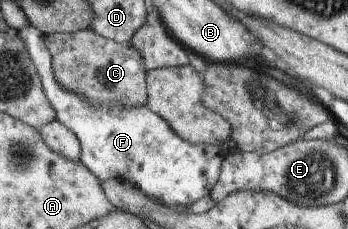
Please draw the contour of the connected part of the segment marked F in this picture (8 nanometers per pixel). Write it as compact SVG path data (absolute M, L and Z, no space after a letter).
M22 27L17 31L18 37L24 43L24 49L40 77L42 89L48 99L52 109L55 111L55 119L58 123L62 123L66 129L70 129L77 137L80 144L79 161L94 174L98 180L104 181L106 178L121 178L129 184L134 183L136 187L144 195L156 197L166 206L188 206L194 201L200 200L210 194L213 186L219 177L219 166L221 158L219 157L219 149L216 146L208 145L191 145L190 143L178 138L176 134L170 130L170 127L156 115L153 111L142 107L94 107L90 105L86 99L82 99L77 93L72 93L67 89L62 89L52 75L51 55L44 47L43 35L36 28Z

